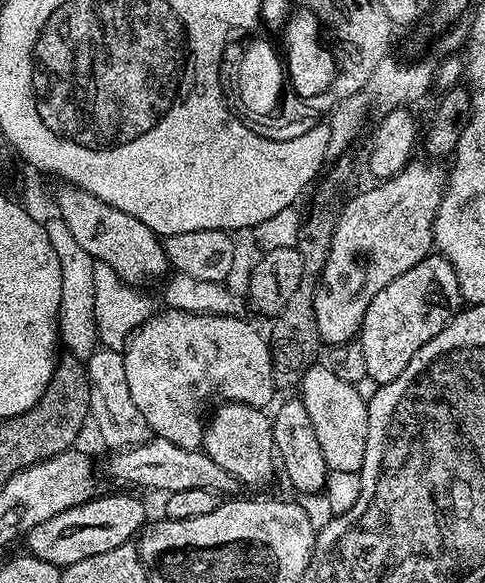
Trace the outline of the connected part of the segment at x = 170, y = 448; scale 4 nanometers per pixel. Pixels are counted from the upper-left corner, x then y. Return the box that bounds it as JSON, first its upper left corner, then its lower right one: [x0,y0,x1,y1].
[111,437,237,494]

